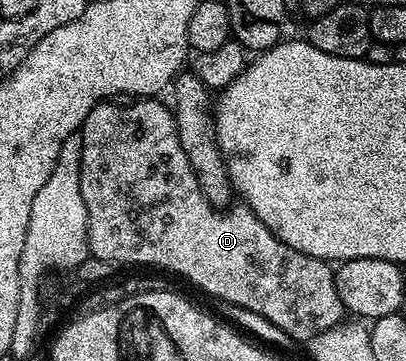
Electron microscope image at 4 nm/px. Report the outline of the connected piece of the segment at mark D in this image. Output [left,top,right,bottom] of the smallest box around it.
[81,99,345,343]

